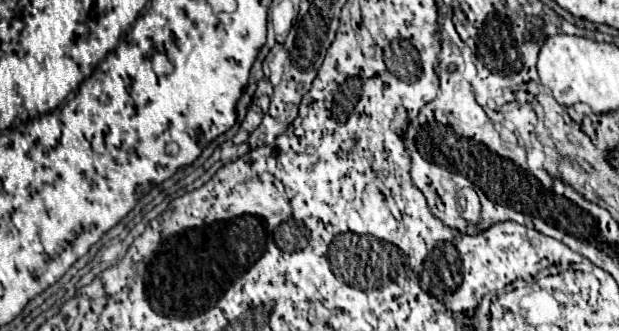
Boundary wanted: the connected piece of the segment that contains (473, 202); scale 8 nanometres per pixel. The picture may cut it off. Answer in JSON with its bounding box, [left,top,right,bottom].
[462,191,480,225]

